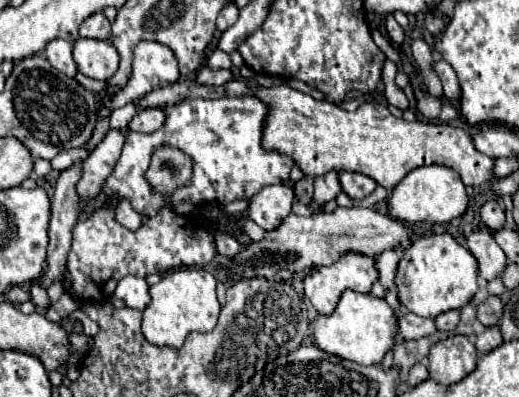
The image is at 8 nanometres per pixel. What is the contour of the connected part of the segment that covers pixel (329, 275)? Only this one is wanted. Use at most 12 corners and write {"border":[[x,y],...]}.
{"border":[[343,254],[305,276],[305,298],[323,316],[351,288],[369,294],[375,258]]}

